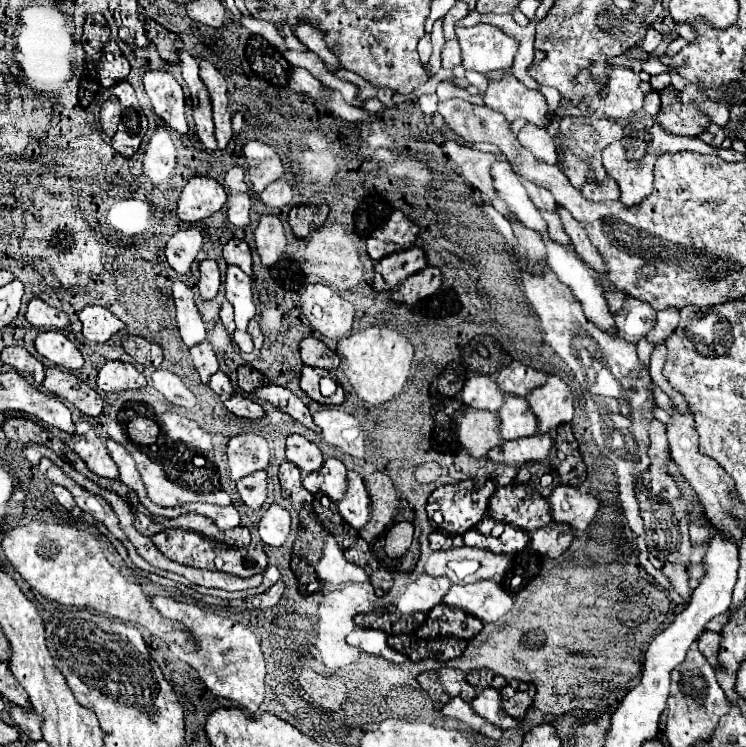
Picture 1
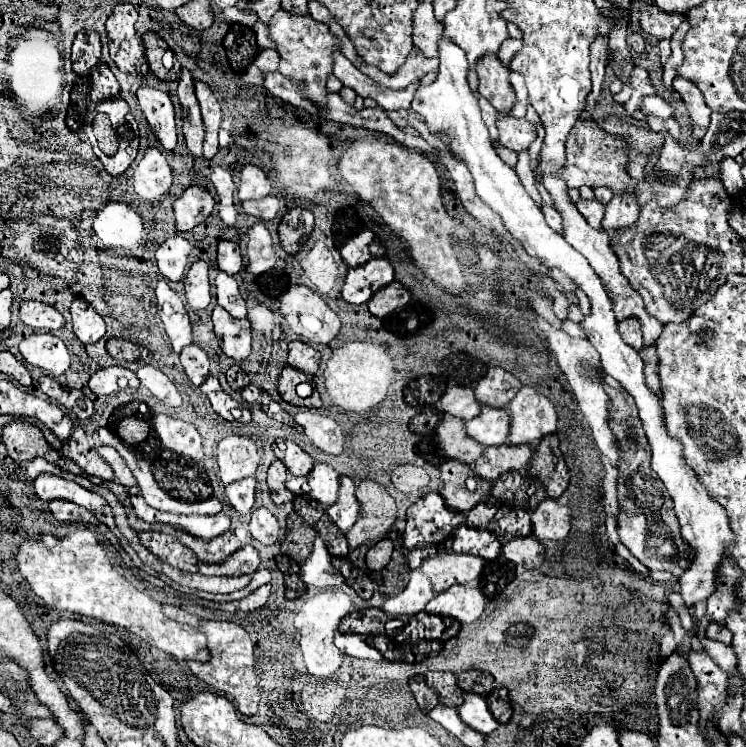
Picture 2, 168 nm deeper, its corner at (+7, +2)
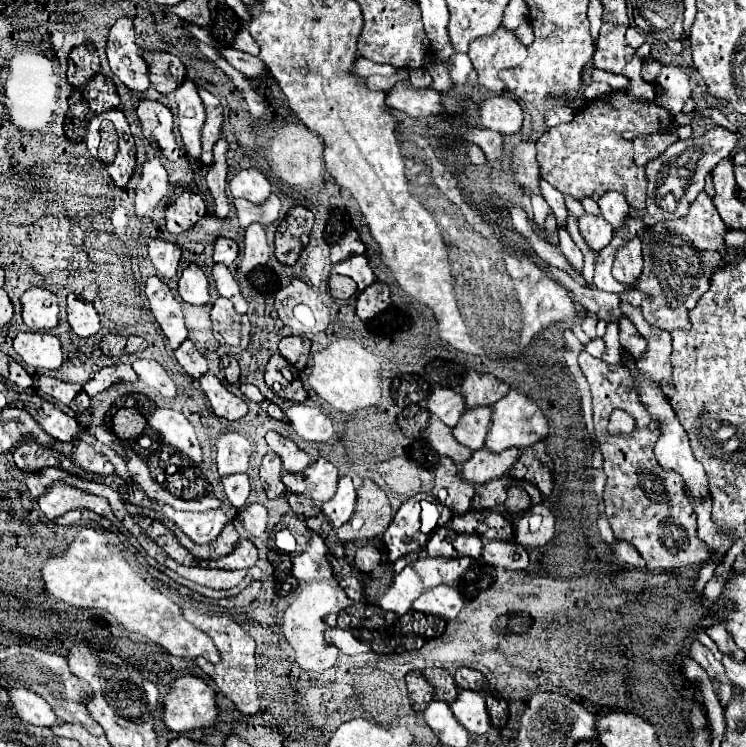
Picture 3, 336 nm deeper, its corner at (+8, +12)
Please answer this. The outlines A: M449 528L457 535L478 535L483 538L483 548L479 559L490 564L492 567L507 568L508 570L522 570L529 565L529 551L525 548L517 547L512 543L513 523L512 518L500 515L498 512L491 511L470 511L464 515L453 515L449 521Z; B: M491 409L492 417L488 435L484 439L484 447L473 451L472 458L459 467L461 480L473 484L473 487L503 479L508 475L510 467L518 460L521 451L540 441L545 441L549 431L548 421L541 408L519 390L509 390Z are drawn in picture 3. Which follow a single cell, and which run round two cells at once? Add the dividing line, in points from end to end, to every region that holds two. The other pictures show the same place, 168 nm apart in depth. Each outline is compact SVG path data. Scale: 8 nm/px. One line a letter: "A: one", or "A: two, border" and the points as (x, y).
A: two, border (483, 539), (508, 539), (510, 541)
B: two, border (483, 448), (489, 451), (500, 452), (510, 447), (515, 447), (520, 451)

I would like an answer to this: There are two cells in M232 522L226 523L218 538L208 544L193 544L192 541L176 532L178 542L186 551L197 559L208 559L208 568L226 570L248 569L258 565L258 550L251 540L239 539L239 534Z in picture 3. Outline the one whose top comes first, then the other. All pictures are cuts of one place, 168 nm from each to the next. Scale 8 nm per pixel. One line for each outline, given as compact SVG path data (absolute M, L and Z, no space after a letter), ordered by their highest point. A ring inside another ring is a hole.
M232 522L226 523L224 531L220 532L216 540L202 545L193 544L188 536L182 534L182 532L176 532L176 536L178 536L177 540L180 542L180 545L186 548L186 551L190 552L192 556L195 556L197 559L213 561L231 554L234 548L236 548L236 543L239 542L239 534L234 527Z
M239 539L236 548L223 558L210 560L208 568L224 568L226 570L248 569L258 565L258 550L251 540Z

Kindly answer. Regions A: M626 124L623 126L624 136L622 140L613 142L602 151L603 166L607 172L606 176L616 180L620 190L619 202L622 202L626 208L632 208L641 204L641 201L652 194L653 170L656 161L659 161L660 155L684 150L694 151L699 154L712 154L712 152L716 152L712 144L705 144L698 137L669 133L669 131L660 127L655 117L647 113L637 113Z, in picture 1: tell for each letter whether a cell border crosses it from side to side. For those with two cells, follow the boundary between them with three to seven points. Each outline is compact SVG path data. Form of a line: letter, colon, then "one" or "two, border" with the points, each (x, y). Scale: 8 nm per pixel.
A: one

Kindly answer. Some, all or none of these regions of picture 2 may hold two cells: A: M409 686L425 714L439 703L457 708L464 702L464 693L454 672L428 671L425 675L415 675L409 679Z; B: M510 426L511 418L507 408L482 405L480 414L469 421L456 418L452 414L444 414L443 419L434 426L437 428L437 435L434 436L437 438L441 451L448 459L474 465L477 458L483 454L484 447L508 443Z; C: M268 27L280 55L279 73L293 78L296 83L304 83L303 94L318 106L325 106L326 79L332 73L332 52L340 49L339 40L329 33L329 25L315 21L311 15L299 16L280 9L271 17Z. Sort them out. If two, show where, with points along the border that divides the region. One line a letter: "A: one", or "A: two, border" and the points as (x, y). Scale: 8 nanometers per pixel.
A: two, border (424, 675), (426, 683), (436, 693), (440, 702)
B: two, border (466, 421), (464, 424), (465, 430), (484, 446)
C: one

